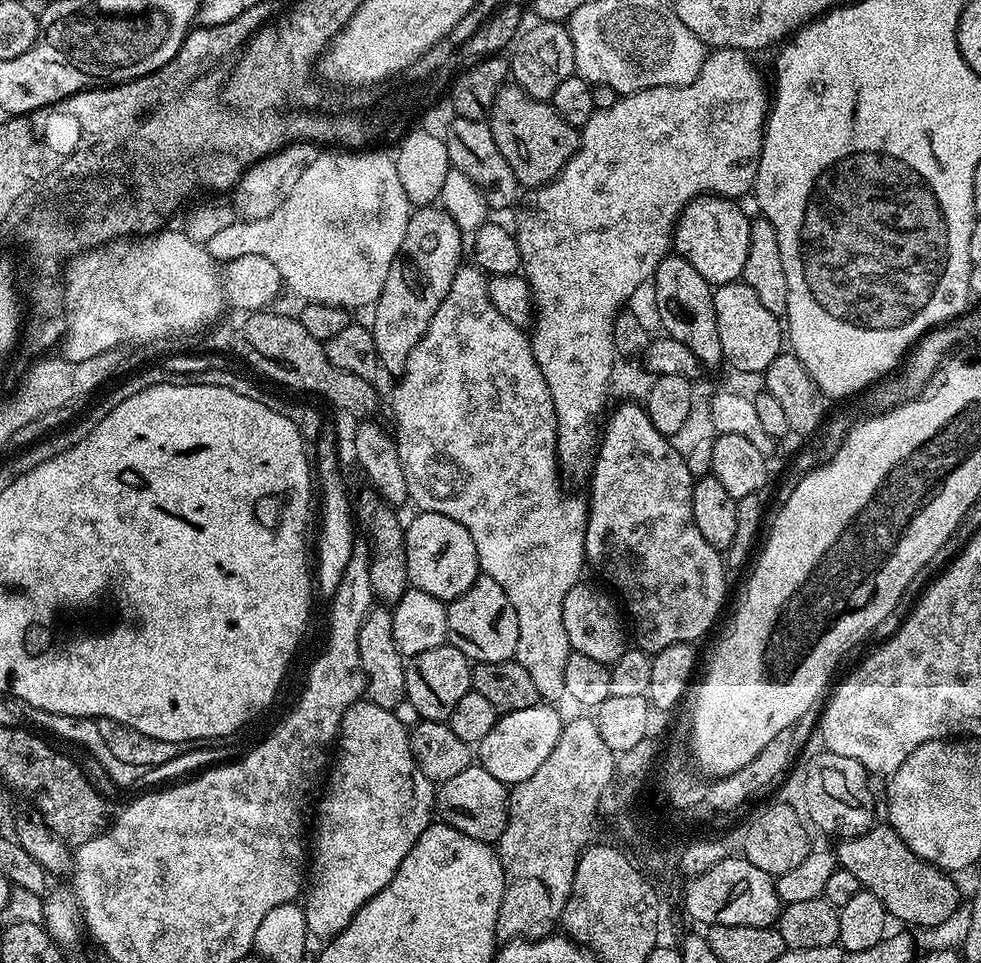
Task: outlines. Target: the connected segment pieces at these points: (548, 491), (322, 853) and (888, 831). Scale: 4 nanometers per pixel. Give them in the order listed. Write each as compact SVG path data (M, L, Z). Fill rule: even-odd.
M461 266L456 269L456 277L450 282L450 290L446 294L442 306L438 306L434 318L430 318L430 326L426 330L426 334L418 342L418 346L414 346L414 350L410 350L410 358L406 358L404 371L399 373L397 380L400 381L397 382L396 389L392 392L392 416L396 419L394 435L398 446L398 458L402 458L402 470L406 470L409 501L413 505L416 503L420 512L446 514L446 518L454 518L454 522L458 522L462 526L466 526L466 530L470 530L470 538L474 538L474 546L478 550L481 573L494 578L494 582L498 582L498 586L502 586L502 590L506 590L506 598L510 598L510 606L514 606L514 614L518 614L518 650L514 659L529 672L535 688L538 689L541 701L556 702L556 699L561 699L564 696L566 658L572 653L570 638L566 634L566 626L562 622L562 602L566 598L566 594L570 594L572 587L581 583L580 571L586 568L584 539L588 525L588 506L583 499L580 501L576 496L563 496L560 493L561 477L558 475L556 455L556 415L554 414L554 402L550 398L550 389L547 386L542 386L542 388L530 386L530 396L532 398L538 396L536 400L540 400L540 406L538 406L540 410L526 412L526 420L520 422L518 426L514 426L514 430L516 430L514 436L518 436L520 440L512 442L512 376L516 380L518 378L528 380L530 384L532 382L538 384L544 376L532 353L532 341L526 335L525 329L514 326L506 318L502 318L502 314L498 314L498 310L494 310L494 302L490 302L488 297L488 280L485 273L472 266L469 268Z
M361 698L355 704L349 706L340 723L338 733L338 748L340 744L340 753L337 756L335 753L334 763L331 765L330 775L327 777L327 780L329 779L328 789L325 790L324 797L321 798L320 805L316 808L316 841L313 844L311 841L310 844L310 883L307 885L306 891L302 896L302 907L306 914L306 926L313 937L324 936L323 938L331 938L339 934L342 930L346 930L346 926L350 926L354 914L358 914L358 910L362 910L362 906L366 906L366 902L370 902L370 898L374 898L374 894L381 892L390 882L390 878L394 878L394 874L398 870L402 858L406 858L406 854L410 854L410 850L414 846L414 842L418 842L422 830L426 830L428 825L433 823L436 806L436 788L433 781L428 780L426 774L422 774L422 770L416 764L412 747L408 741L410 735L409 729L406 727L406 724L404 728L403 722L396 715L397 713L393 709L374 706L367 698Z
M877 823L866 834L839 841L835 846L837 848L834 848L834 855L837 865L850 870L850 874L858 878L861 889L865 892L872 892L874 898L882 902L882 906L888 911L893 921L905 920L906 923L917 924L920 928L932 928L935 924L946 923L959 910L960 892L956 889L955 882L952 881L955 879L943 868L938 868L935 864L927 864L925 860L918 858L918 854L914 854L914 850L910 850L910 846L902 842L902 838L892 829L891 824Z

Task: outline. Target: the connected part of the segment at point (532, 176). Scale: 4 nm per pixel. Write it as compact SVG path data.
M514 82L504 85L495 98L495 104L488 115L488 125L494 137L494 142L498 145L506 162L510 163L510 170L518 178L521 189L531 190L541 188L543 184L548 184L558 173L570 162L570 158L575 156L580 149L580 133L577 129L564 121L552 108L547 100L539 100L530 94L523 92Z

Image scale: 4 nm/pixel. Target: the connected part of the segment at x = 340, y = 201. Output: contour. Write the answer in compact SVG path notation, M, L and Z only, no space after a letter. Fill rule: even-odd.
M320 150L320 152L311 157L305 163L304 167L300 169L300 177L292 183L291 188L288 189L286 195L280 201L280 207L274 209L269 216L262 216L259 218L249 219L247 222L249 224L243 224L243 222L237 222L230 226L223 227L221 231L216 231L213 235L211 235L206 241L206 247L208 252L211 254L212 259L217 262L227 262L229 260L233 260L234 258L242 258L242 254L262 254L264 258L270 258L270 262L274 262L274 266L278 266L278 274L282 279L284 279L285 285L290 289L293 288L294 291L297 292L298 295L301 296L301 301L307 302L309 304L328 304L331 308L346 308L349 310L355 310L355 308L364 308L367 306L375 305L376 299L380 297L380 291L382 290L382 286L386 282L386 274L390 274L390 266L393 262L396 261L397 256L400 255L400 247L402 246L402 238L406 238L406 226L408 225L408 217L410 215L410 205L408 203L408 199L406 198L406 190L402 190L402 182L398 179L398 170L396 169L395 159L391 155L388 156L384 152L372 152L373 150Z

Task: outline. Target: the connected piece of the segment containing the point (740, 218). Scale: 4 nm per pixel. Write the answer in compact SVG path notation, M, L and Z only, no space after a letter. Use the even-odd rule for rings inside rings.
M695 196L682 210L672 234L675 255L686 258L713 286L737 283L744 274L752 220L736 204L735 199L726 196Z

